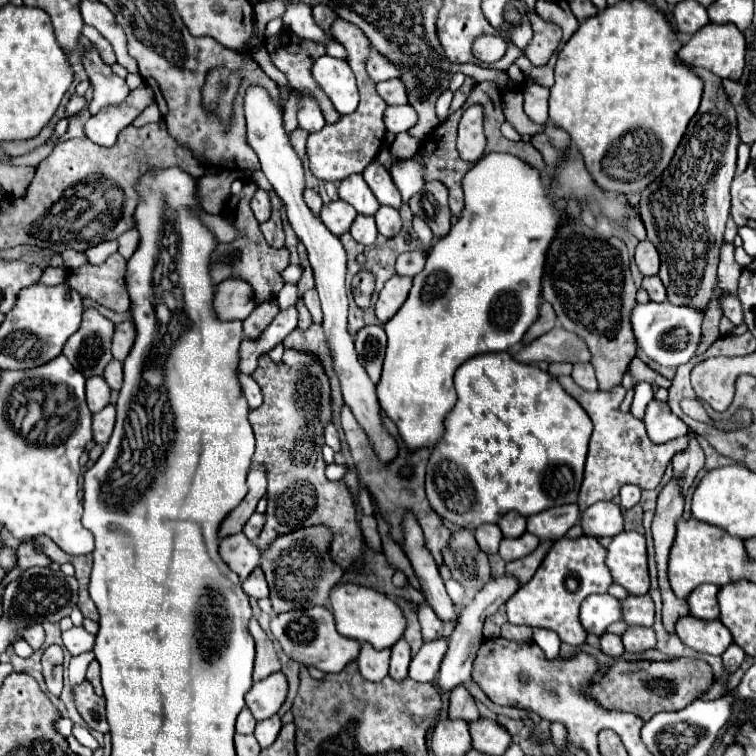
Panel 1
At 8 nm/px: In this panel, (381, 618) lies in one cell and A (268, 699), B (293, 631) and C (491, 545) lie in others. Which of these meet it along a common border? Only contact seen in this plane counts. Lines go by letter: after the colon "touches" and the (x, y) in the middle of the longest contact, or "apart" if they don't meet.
A: apart
B: touches (337, 629)
C: apart

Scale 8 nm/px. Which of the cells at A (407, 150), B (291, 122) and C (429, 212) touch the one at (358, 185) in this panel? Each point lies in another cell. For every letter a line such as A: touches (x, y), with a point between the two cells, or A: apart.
A: apart
B: apart
C: apart

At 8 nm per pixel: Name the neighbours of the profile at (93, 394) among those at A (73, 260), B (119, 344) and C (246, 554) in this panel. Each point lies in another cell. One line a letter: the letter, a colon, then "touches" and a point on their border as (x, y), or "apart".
A: apart
B: apart
C: apart

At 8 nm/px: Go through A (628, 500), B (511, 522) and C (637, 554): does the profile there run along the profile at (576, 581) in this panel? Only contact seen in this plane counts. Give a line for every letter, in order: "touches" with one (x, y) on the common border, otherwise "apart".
A: apart
B: apart
C: touches (608, 566)

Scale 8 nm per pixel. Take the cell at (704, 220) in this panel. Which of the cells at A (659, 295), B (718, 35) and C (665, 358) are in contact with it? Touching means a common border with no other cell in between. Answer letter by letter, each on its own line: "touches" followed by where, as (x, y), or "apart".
A: touches (663, 285)
B: touches (707, 70)
C: touches (685, 306)

